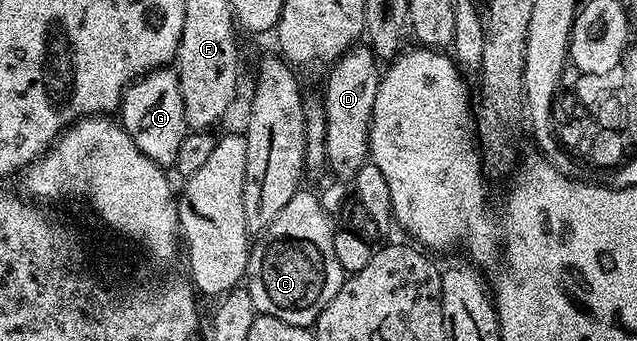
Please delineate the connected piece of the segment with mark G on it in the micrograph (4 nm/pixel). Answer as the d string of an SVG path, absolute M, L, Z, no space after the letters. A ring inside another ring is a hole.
M174 66L157 67L139 76L124 89L121 122L137 149L141 149L141 153L145 153L149 161L164 169L174 168L177 153L183 148L183 142L189 133L185 121L185 105L181 101L179 72Z

